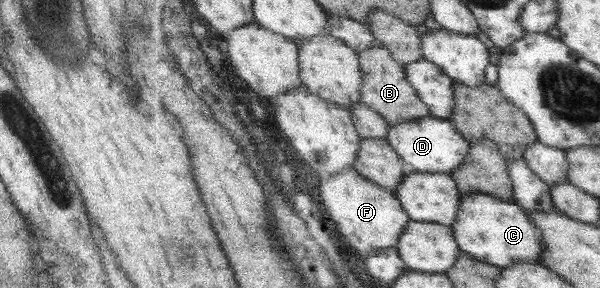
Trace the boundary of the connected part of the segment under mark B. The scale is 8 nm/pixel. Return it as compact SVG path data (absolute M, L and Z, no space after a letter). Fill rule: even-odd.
M376 43L371 48L358 52L358 55L363 73L360 90L362 103L382 114L391 126L431 116L430 108L422 101L414 85L410 83L406 69L395 60L390 49Z

